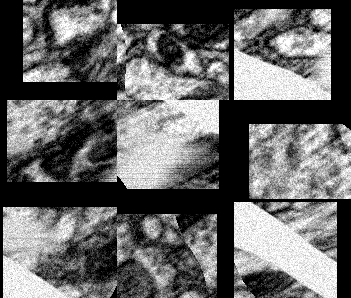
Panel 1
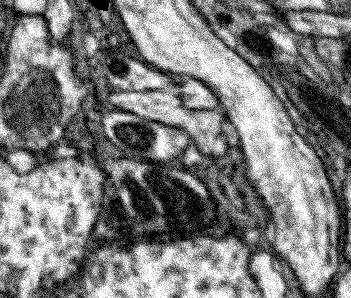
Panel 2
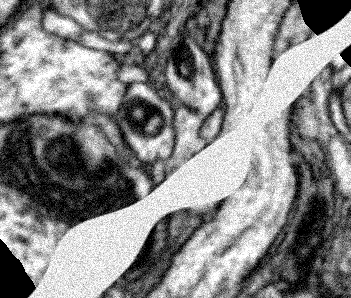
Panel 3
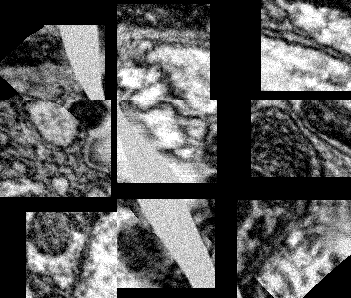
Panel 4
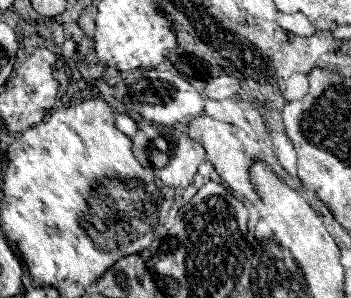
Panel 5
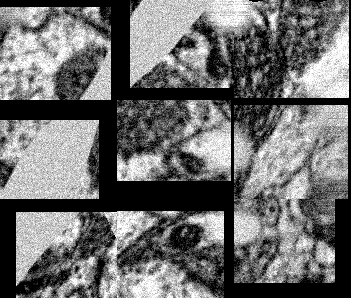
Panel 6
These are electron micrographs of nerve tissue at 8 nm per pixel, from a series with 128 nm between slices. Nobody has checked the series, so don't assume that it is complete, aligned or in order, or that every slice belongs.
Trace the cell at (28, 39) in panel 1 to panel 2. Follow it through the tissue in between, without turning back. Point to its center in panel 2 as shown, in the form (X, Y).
(194, 161)

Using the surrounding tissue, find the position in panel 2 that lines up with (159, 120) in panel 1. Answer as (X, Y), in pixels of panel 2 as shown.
(140, 25)

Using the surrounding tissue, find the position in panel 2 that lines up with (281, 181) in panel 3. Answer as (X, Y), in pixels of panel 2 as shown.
(247, 83)

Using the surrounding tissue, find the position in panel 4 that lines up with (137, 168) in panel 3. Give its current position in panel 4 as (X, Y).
(182, 147)

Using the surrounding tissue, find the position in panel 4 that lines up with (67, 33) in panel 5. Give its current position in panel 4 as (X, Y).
(14, 155)

